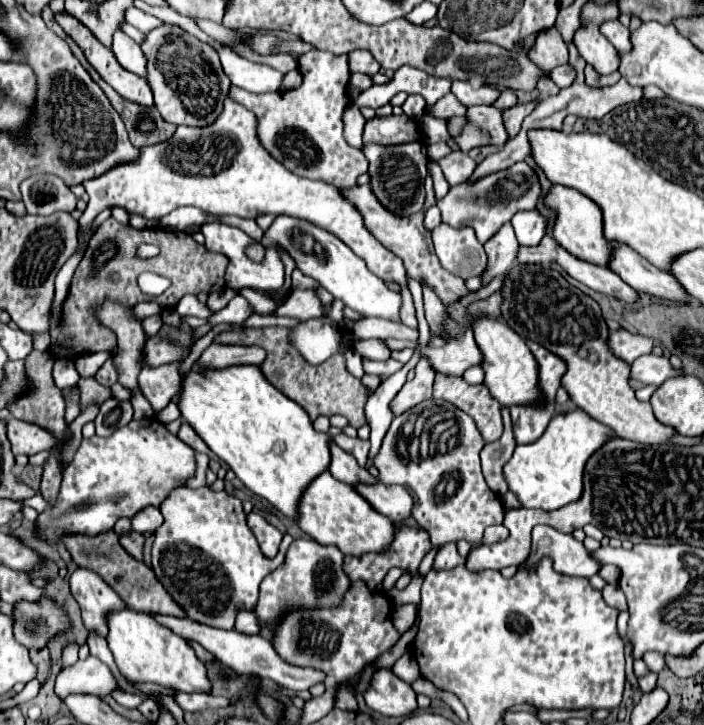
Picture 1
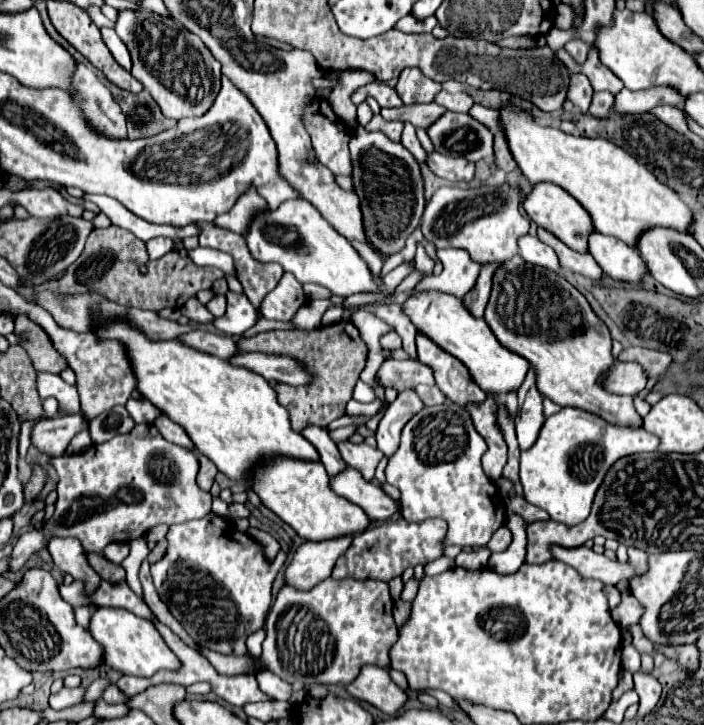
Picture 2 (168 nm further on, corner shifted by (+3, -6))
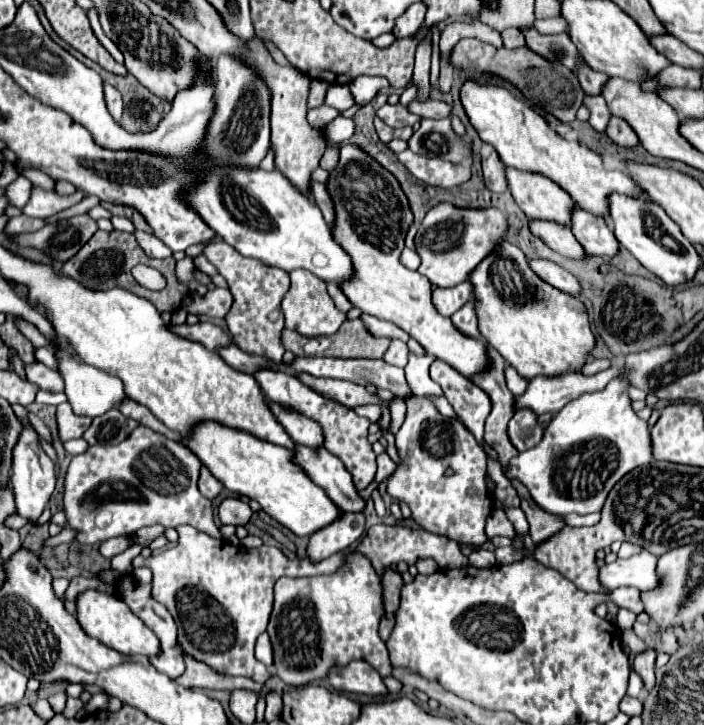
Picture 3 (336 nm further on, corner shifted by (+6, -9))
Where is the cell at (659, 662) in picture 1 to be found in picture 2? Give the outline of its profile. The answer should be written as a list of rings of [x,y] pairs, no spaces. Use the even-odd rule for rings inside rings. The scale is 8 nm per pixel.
[[[635,624],[635,626],[629,626],[629,630],[631,630],[631,634],[633,634],[633,646],[637,648],[637,652],[639,652],[639,654],[651,654],[653,660],[655,660],[655,664],[659,666],[659,664],[663,662],[663,656],[655,652],[653,644],[643,636],[643,632],[639,630],[639,626],[637,626],[637,624]]]

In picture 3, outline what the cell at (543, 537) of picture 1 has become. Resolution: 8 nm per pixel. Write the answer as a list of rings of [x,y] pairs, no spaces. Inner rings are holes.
[[[642,551],[630,559],[618,559],[600,569],[600,581],[610,589],[636,587],[640,591],[652,591],[660,583],[656,561],[658,557],[648,551]]]

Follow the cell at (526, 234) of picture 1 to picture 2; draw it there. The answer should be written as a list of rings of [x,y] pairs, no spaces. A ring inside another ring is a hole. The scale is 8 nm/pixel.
[[[525,234],[523,238],[519,238],[519,256],[529,264],[537,264],[553,272],[559,272],[557,254],[549,246],[545,246],[537,236]]]

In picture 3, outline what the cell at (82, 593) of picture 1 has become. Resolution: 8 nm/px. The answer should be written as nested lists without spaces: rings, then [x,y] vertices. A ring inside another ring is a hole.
[[[20,421],[22,431],[20,431],[20,439],[14,445],[12,451],[12,491],[16,497],[16,507],[18,507],[18,515],[30,519],[32,523],[42,515],[50,495],[54,493],[54,485],[56,485],[56,475],[54,475],[54,463],[52,459],[44,453],[38,433],[28,427],[24,421]]]

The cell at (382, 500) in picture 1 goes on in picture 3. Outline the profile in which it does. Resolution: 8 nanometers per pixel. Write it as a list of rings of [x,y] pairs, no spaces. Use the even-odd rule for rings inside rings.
[[[296,443],[292,461],[296,461],[296,465],[300,465],[304,473],[308,473],[308,477],[326,491],[340,511],[364,511],[366,503],[358,495],[352,475],[336,455],[328,453],[328,449],[312,449]]]

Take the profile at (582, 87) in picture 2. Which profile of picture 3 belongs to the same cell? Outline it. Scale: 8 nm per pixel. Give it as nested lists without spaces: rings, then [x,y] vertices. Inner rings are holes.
[[[584,97],[584,105],[590,109],[590,125],[598,131],[598,133],[604,133],[606,131],[606,127],[608,127],[608,121],[610,121],[610,117],[612,117],[612,113],[610,113],[610,109],[608,109],[608,105],[606,105],[606,101],[604,101],[604,97]]]

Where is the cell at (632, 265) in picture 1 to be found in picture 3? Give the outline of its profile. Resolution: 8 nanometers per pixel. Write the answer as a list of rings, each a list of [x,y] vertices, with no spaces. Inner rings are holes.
[[[574,205],[572,209],[572,233],[586,253],[610,259],[618,253],[620,243],[616,241],[608,221],[604,217],[596,217]]]

